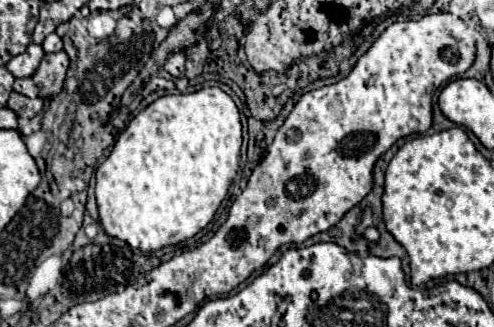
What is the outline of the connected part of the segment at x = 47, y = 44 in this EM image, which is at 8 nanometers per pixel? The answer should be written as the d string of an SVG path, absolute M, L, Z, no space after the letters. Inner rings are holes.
M53 32L53 34L49 34L45 40L43 40L43 50L49 54L49 52L59 52L59 50L63 50L63 42L61 42L61 38Z

